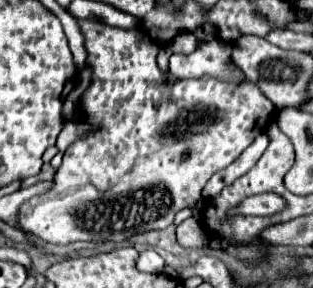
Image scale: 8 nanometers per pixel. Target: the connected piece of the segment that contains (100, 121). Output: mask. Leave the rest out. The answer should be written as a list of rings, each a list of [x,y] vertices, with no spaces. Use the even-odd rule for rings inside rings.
[[[79,21],[79,25],[89,49],[87,65],[93,69],[93,81],[81,99],[81,111],[89,123],[99,125],[99,131],[65,151],[51,189],[19,207],[17,227],[53,245],[77,241],[121,243],[133,235],[169,227],[175,213],[195,205],[211,175],[233,163],[261,131],[265,133],[277,109],[249,79],[231,83],[203,75],[199,79],[169,81],[157,67],[159,47],[139,29],[117,29],[97,21]]]

